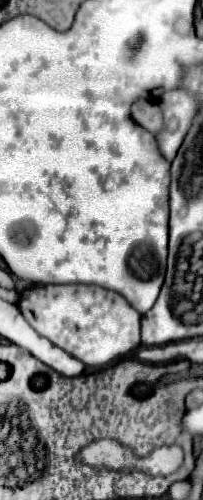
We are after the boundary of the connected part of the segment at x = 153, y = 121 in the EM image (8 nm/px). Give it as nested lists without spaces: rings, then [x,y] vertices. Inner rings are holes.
[[[139,99],[133,103],[133,119],[153,135],[157,135],[163,129],[163,113],[159,105],[147,99]]]

